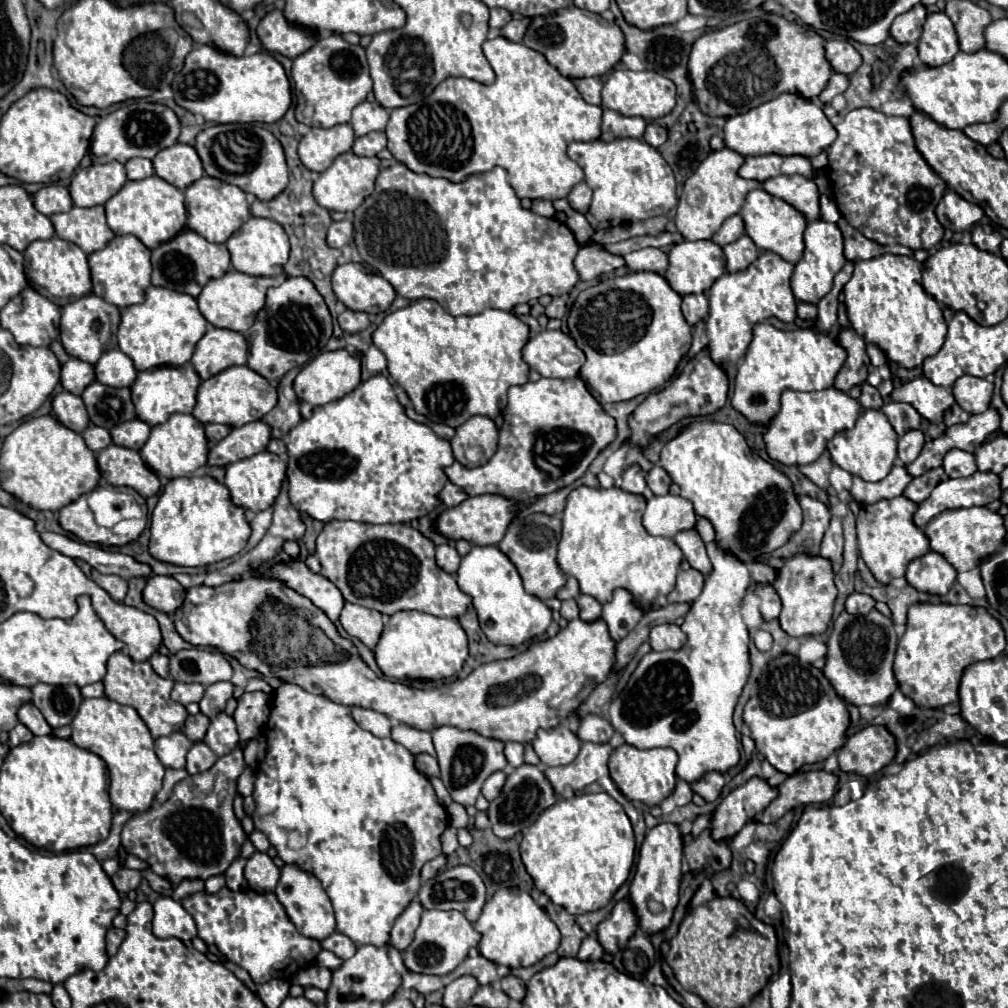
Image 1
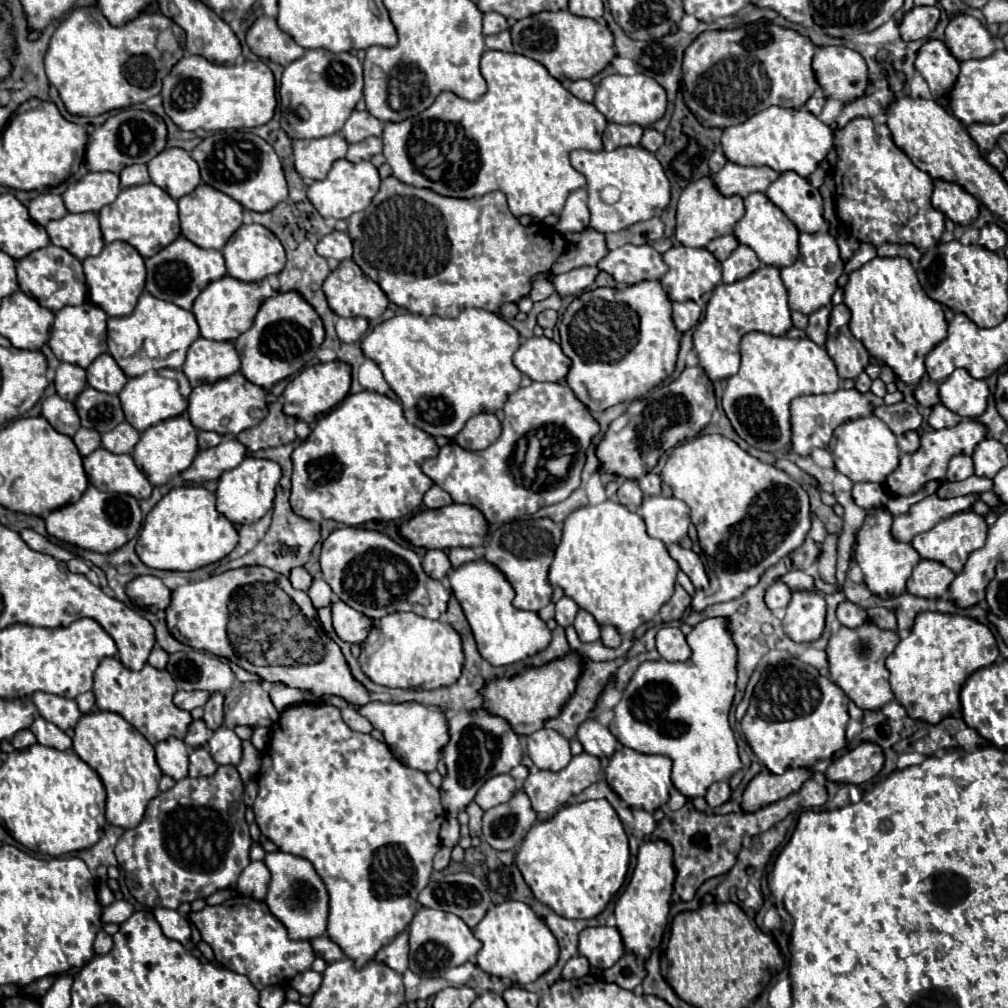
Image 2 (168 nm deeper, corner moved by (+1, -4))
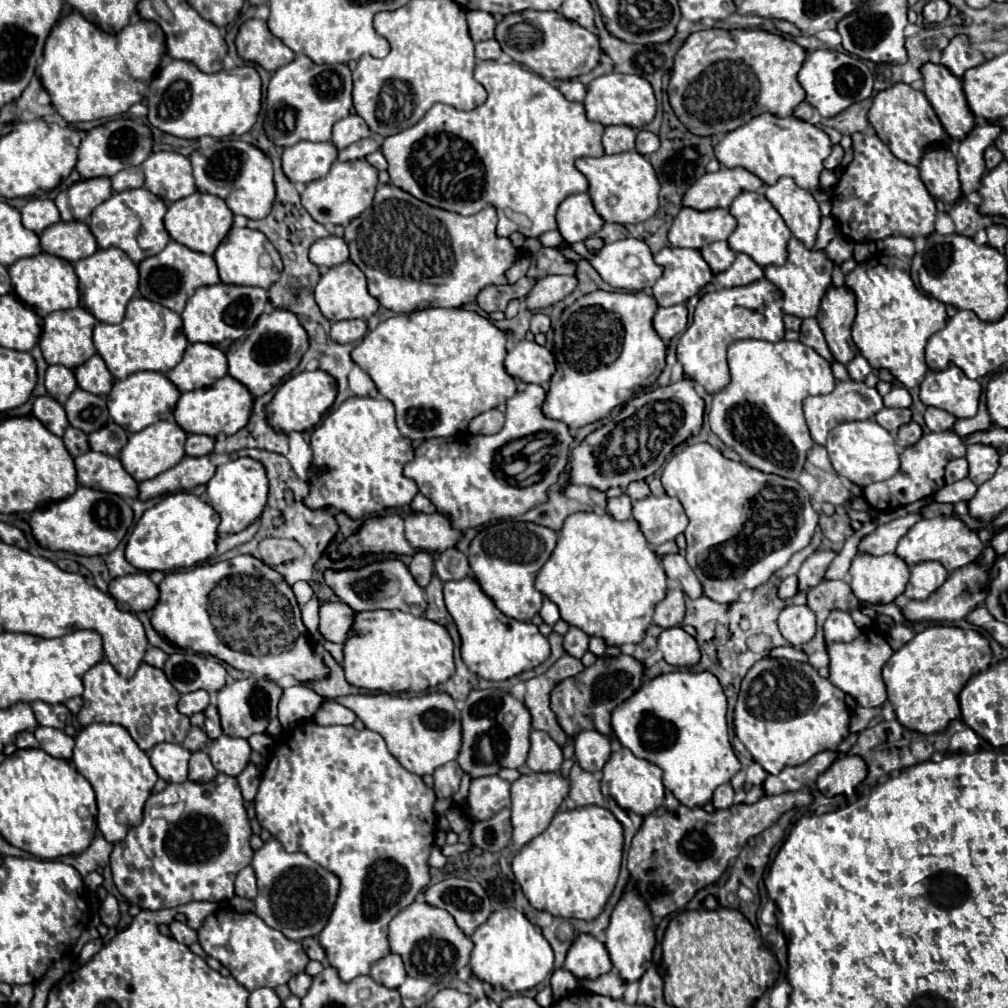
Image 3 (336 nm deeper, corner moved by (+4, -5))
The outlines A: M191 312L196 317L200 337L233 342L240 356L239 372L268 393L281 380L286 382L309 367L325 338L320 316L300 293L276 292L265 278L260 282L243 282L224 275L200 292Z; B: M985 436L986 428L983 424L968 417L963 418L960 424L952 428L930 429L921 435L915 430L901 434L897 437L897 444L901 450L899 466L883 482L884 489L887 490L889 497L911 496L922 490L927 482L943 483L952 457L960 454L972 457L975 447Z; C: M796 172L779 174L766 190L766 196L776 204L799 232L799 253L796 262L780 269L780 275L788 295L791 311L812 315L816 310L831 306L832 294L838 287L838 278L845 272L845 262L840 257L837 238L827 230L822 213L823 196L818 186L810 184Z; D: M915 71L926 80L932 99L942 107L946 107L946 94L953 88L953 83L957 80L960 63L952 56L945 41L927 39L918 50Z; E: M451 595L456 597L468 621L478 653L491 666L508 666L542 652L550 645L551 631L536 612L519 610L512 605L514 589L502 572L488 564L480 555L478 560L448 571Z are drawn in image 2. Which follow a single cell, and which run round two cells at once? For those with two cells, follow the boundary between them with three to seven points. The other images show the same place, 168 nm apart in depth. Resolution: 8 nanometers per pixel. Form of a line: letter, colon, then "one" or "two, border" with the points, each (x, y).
A: two, border (277, 293), (268, 297), (260, 305), (249, 328), (232, 341)
B: two, border (919, 435), (919, 446), (910, 453), (901, 453)
C: two, border (826, 230), (812, 233), (799, 233)
D: one
E: one

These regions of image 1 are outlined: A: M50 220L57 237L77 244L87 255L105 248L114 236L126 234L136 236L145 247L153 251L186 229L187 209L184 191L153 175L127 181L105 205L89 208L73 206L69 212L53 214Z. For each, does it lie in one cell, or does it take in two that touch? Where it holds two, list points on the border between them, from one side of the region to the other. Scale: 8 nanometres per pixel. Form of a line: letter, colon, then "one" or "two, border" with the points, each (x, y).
A: two, border (104, 205), (106, 224), (115, 235)

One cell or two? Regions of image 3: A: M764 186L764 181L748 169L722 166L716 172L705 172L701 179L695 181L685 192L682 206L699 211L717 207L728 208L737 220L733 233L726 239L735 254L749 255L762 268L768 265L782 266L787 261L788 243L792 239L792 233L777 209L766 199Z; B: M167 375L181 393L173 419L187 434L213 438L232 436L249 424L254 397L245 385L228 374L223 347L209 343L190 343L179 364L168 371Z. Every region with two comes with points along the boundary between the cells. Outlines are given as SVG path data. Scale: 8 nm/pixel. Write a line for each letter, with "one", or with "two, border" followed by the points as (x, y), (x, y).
A: two, border (762, 191), (760, 189), (742, 191), (728, 208)
B: two, border (227, 374), (208, 386), (187, 390), (181, 394)

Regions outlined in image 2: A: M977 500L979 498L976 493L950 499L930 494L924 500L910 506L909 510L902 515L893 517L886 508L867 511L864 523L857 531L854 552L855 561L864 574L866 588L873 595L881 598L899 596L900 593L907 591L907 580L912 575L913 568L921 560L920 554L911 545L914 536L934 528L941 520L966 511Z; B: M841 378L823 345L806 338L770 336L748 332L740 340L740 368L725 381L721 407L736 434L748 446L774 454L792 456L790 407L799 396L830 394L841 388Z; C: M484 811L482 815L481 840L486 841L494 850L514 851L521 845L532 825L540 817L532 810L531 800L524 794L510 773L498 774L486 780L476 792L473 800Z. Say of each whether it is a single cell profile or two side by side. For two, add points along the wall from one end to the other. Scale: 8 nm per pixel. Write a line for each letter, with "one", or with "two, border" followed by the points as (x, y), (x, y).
A: two, border (893, 517), (890, 533), (899, 541), (910, 543)
B: one
C: two, border (518, 787), (515, 794), (507, 801), (489, 807), (484, 811)

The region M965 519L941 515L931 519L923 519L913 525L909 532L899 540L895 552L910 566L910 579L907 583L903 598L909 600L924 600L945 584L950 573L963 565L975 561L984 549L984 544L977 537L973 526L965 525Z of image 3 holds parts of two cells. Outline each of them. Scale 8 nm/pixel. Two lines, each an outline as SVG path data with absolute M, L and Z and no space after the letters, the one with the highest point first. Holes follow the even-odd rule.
M940 514L938 517L918 521L899 540L899 544L897 544L897 549L895 549L894 553L905 560L905 563L909 564L909 566L925 561L937 561L950 574L955 569L960 569L963 565L975 561L978 555L981 554L982 549L984 549L984 544L977 537L976 531L973 531L973 526L969 525L967 527L963 521L965 519L954 516L954 514L949 517Z
M925 561L910 566L910 579L903 598L924 600L945 584L950 574L937 561Z

